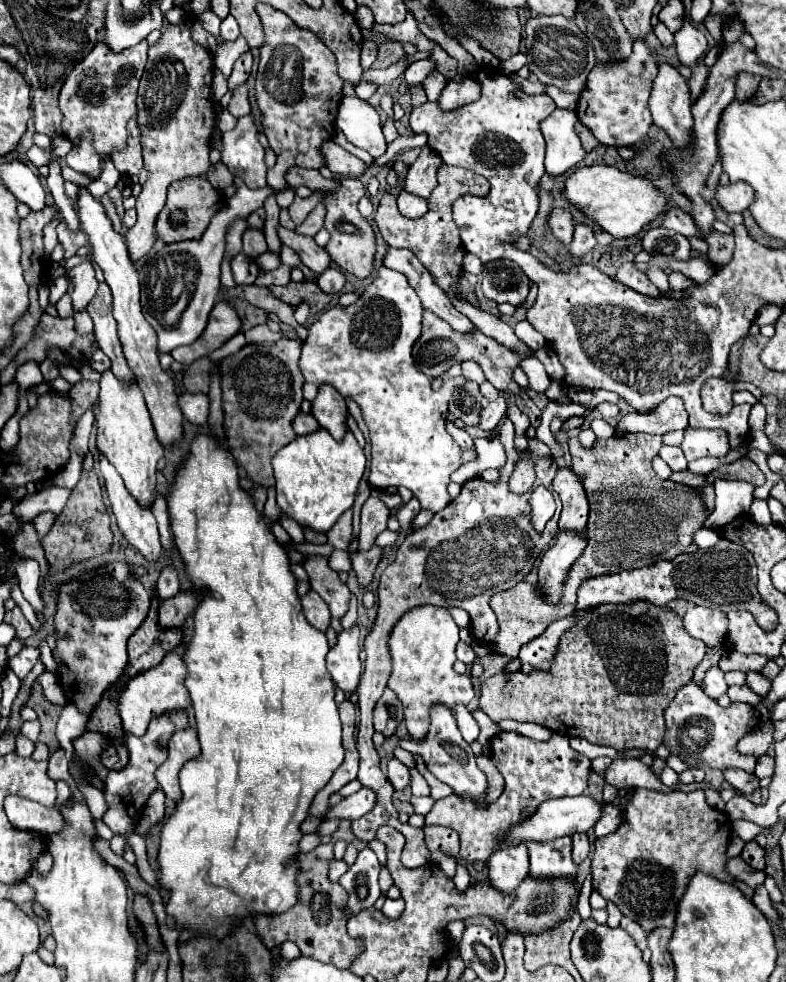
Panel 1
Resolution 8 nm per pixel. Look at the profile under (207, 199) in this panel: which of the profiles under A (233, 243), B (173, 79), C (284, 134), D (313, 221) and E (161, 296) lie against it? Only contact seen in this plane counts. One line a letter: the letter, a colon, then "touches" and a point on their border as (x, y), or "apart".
A: apart
B: touches (166, 199)
C: apart
D: apart
E: touches (204, 231)

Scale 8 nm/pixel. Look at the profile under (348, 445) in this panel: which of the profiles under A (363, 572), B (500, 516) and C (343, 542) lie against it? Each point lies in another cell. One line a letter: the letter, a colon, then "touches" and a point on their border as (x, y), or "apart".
A: apart
B: apart
C: touches (337, 520)

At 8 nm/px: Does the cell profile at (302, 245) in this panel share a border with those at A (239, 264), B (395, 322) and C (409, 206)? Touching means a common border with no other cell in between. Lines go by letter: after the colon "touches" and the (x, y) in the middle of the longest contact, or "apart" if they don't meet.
A: apart
B: apart
C: apart

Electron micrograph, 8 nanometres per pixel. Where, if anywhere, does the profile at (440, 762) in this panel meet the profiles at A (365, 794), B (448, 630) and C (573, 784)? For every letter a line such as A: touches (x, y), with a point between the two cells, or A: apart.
A: apart
B: touches (429, 720)
C: touches (467, 797)

